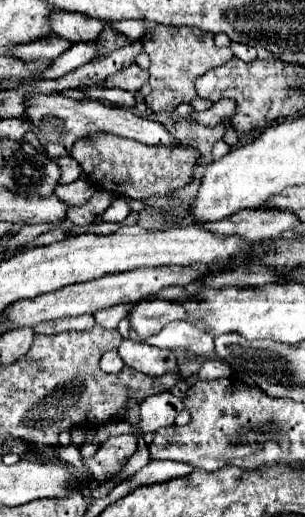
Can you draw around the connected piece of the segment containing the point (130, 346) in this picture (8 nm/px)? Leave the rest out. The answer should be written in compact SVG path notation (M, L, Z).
M122 340L120 348L118 348L120 358L124 360L124 364L128 364L130 368L148 374L152 378L164 376L168 372L174 372L178 376L178 380L184 380L184 376L178 370L176 364L176 356L172 350L162 350L162 348L154 348L142 342L134 342L134 340Z

